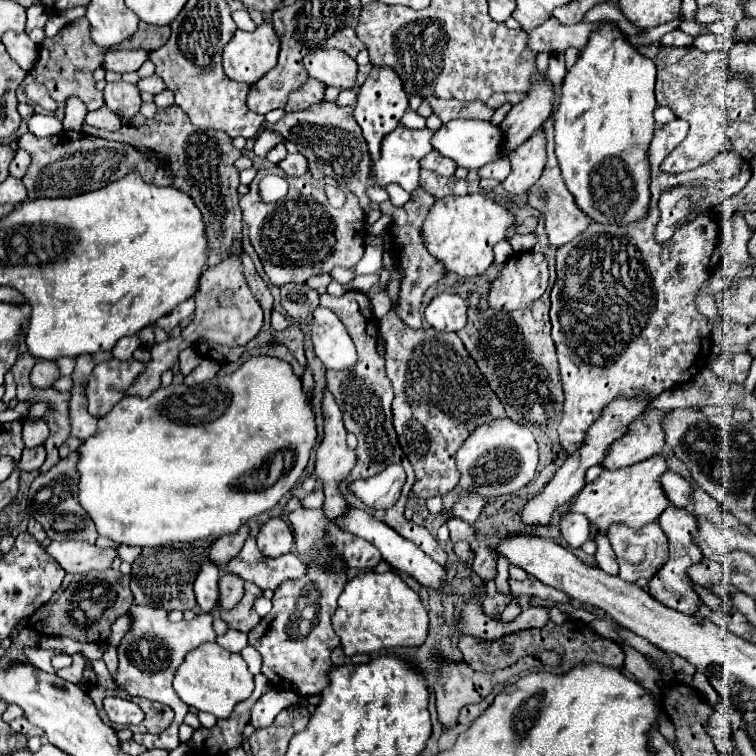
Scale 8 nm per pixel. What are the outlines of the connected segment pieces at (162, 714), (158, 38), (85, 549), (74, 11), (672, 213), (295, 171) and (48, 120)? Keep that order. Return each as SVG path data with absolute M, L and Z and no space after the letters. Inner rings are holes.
M146 700L146 710L148 710L148 732L158 734L170 726L170 720L174 718L174 712L166 704L160 702L150 702Z
M140 22L138 26L138 32L126 40L123 44L120 44L118 48L120 50L126 49L144 49L148 52L157 50L164 45L164 42L168 40L170 36L170 26L152 26L152 24L146 24L146 22ZM139 44L145 44L140 46Z
M62 540L52 542L46 552L72 574L86 574L90 570L106 570L112 566L118 552L114 548L98 548L94 544L86 544L84 540Z
M78 6L78 8L70 8L66 12L54 12L54 14L50 14L50 18L46 22L46 28L44 28L46 36L56 36L58 30L62 30L72 20L84 16L84 12L86 12L86 6Z
M740 170L738 178L734 180L724 180L724 182L710 182L706 186L678 186L678 188L670 188L666 192L662 192L658 208L660 208L660 220L654 228L654 240L658 242L668 242L674 234L674 230L686 222L690 222L692 218L696 218L702 210L712 210L716 208L716 204L720 204L726 198L732 198L736 192L740 192L748 180L750 180L750 170Z
M288 154L286 160L278 164L288 176L304 176L308 172L308 160L302 154Z
M34 114L28 122L28 130L36 136L54 136L58 132L62 132L62 120L58 120L56 116L48 116L48 114Z

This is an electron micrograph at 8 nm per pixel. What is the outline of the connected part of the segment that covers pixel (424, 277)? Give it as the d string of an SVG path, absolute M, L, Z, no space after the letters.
M426 190L414 192L414 196L410 198L410 202L406 202L404 206L392 206L390 202L382 202L380 204L380 212L382 214L390 214L392 222L388 226L388 234L390 234L390 242L392 242L392 252L394 258L398 260L398 268L402 268L402 284L400 284L400 294L398 294L398 304L394 308L394 312L402 318L402 322L414 330L418 330L418 322L420 322L420 302L424 292L438 280L442 280L446 276L446 268L442 268L442 264L438 264L438 260L434 260L434 256L430 256L426 252L426 244L422 240L422 224L430 212L434 204L434 196L430 196Z

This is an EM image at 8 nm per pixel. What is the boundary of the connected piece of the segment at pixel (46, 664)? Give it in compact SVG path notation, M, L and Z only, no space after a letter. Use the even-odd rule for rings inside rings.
M40 647L37 648L25 648L24 652L27 658L32 661L33 665L41 670L49 673L55 673L56 671L51 666L51 658L55 655L62 654L60 651L43 650Z

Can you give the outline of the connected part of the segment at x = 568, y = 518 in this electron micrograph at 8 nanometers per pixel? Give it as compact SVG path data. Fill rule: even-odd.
M566 512L560 518L560 534L566 538L566 542L570 546L578 548L590 538L590 524L588 524L586 516Z

